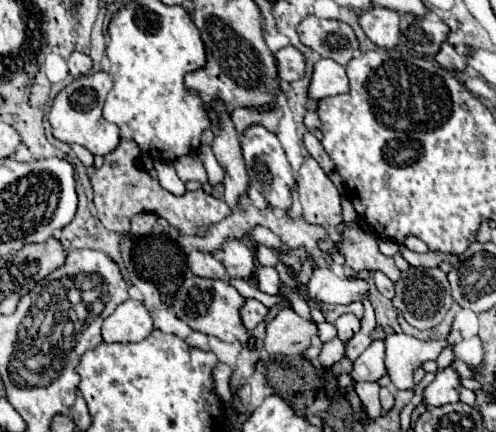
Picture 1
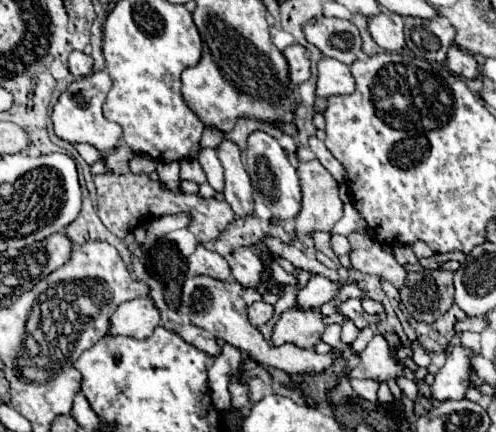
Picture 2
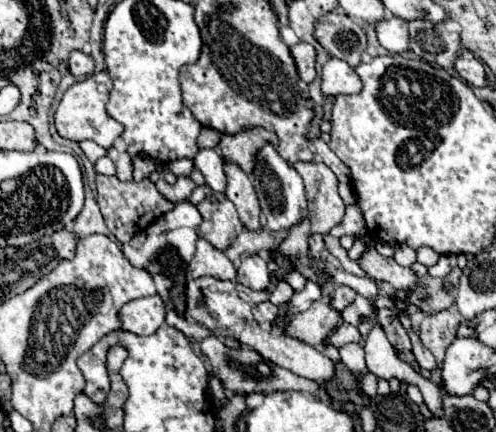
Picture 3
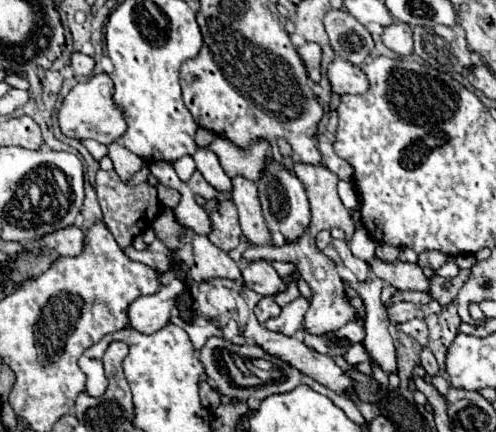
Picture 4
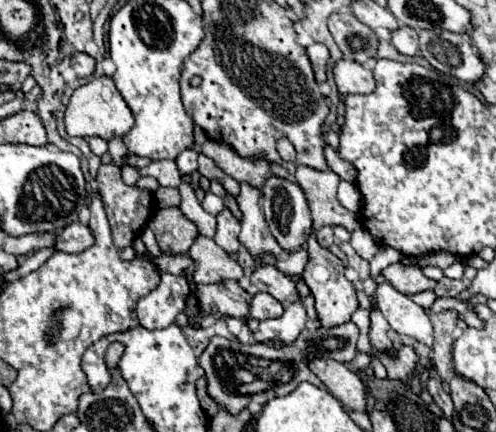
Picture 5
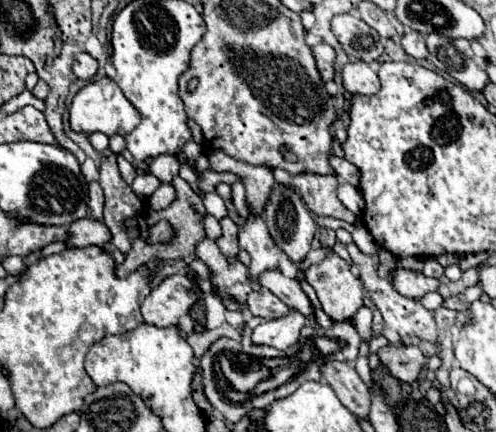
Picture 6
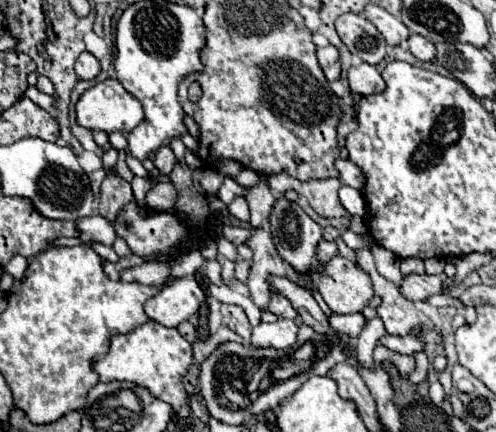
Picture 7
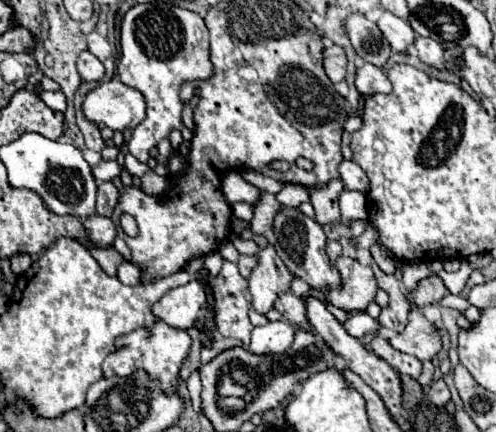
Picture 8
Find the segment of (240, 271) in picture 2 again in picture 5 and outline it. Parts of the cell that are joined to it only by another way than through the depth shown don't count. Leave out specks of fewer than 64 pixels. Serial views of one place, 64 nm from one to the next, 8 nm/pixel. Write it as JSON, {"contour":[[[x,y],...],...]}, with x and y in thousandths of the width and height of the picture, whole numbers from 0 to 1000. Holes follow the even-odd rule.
{"contour":[[[540,611],[540,616],[528,616],[528,620],[512,625],[504,648],[524,676],[540,676],[540,681],[548,681],[556,694],[565,694],[573,704],[609,699],[589,644],[573,639],[552,611]]]}

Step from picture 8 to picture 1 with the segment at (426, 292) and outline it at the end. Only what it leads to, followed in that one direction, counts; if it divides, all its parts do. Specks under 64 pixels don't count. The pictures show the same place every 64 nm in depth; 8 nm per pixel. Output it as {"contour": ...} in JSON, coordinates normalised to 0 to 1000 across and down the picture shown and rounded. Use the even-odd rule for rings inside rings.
{"contour":[[[692,454],[688,477],[692,509],[702,519],[702,528],[690,542],[694,556],[685,565],[685,583],[698,597],[698,611],[718,630],[766,625],[798,657],[806,648],[806,625],[798,620],[794,602],[786,593],[774,593],[762,579],[762,556],[746,537],[718,523],[714,507],[722,502],[722,495],[714,486],[708,463]]]}

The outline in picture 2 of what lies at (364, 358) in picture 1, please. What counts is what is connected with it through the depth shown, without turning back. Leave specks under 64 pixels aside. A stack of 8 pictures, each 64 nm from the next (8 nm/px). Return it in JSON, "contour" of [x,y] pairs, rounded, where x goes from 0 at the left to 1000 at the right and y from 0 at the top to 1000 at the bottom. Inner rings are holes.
{"contour":[[[754,778],[746,787],[746,796],[738,801],[738,810],[730,815],[730,838],[722,852],[702,861],[706,875],[746,875],[746,880],[790,880],[790,875],[827,875],[843,889],[843,903],[855,921],[863,921],[871,931],[871,903],[867,889],[859,889],[855,880],[839,880],[835,861],[827,852],[819,852],[815,843],[802,843],[790,819],[786,819],[786,801],[774,787],[774,778]]]}

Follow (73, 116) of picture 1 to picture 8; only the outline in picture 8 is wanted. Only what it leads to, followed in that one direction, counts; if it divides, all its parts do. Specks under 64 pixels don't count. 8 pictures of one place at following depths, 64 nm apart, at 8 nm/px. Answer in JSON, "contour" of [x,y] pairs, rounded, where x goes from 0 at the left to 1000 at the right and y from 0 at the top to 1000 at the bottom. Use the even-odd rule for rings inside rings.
{"contour":[[[242,185],[206,190],[177,213],[169,241],[177,278],[230,301],[270,301],[294,269],[294,241],[286,213],[246,194]]]}

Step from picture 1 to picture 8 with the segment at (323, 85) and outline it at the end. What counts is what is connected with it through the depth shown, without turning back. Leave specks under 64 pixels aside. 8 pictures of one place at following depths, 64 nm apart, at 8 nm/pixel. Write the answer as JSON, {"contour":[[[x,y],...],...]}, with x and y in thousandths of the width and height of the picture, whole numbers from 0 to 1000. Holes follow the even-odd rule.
{"contour":[[[742,144],[726,153],[718,167],[718,204],[730,222],[746,222],[758,213],[770,213],[770,218],[790,213],[790,194],[778,176],[778,162]]]}

